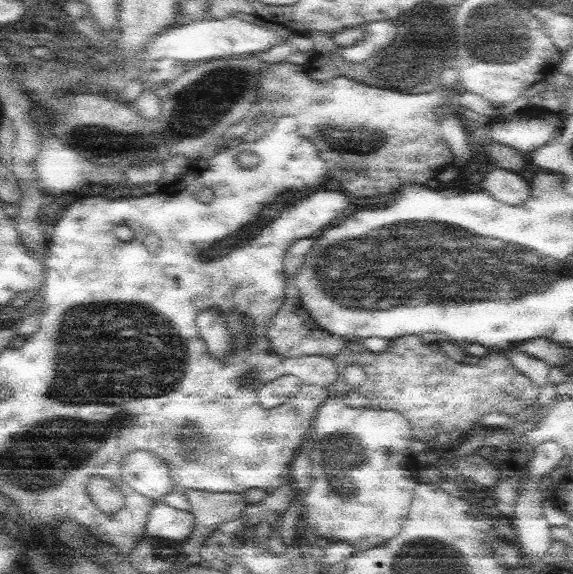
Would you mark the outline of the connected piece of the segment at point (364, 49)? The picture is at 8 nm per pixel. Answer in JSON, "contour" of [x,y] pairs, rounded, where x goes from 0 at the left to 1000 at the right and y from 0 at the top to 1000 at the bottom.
{"contour":[[[672,33],[672,37],[651,37],[644,44],[637,44],[637,68],[609,85],[592,85],[585,82],[585,75],[578,71],[581,61],[574,57],[560,57],[560,54],[536,54],[536,64],[546,71],[546,89],[557,89],[557,92],[581,92],[581,89],[592,89],[606,106],[634,106],[634,103],[644,103],[654,89],[668,85],[686,64],[689,64],[689,54],[693,54],[693,37],[686,33]]]}

